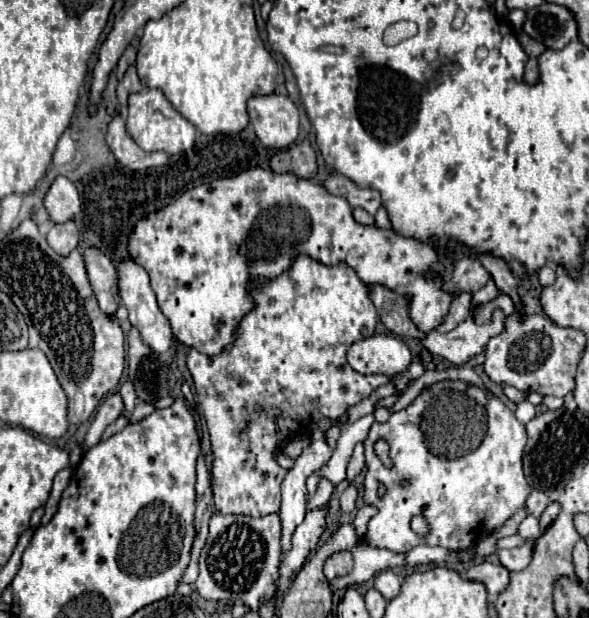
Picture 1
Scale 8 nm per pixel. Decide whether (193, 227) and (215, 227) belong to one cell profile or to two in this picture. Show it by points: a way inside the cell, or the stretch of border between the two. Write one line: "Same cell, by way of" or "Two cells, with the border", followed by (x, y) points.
Same cell, by way of (203, 233)

